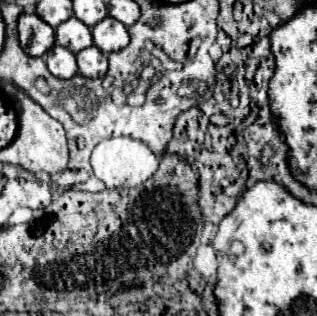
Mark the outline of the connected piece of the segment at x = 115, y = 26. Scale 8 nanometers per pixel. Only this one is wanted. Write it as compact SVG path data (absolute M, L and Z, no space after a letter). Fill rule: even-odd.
M104 18L102 22L98 22L92 28L92 36L94 36L94 46L98 50L102 50L104 54L118 52L118 50L126 48L130 42L126 26L114 18Z

